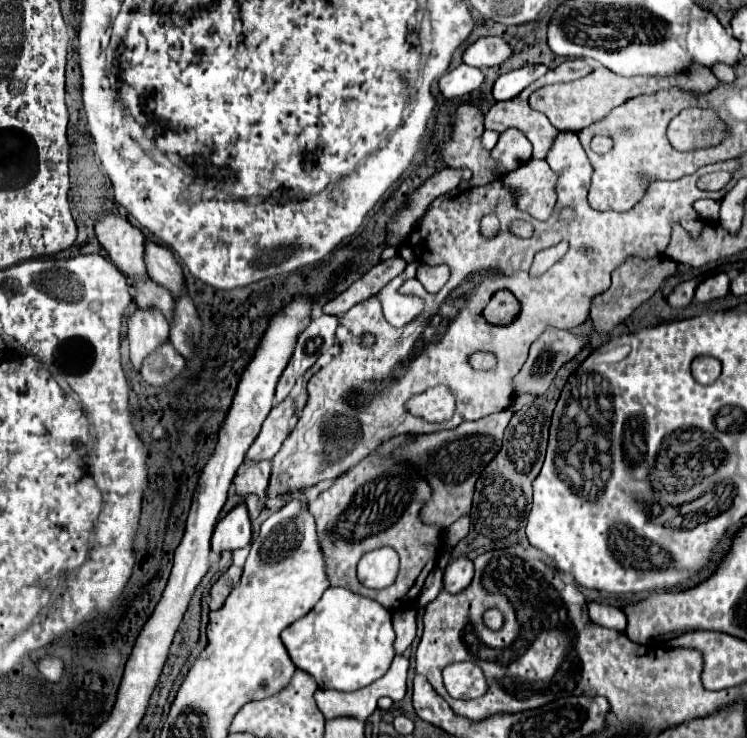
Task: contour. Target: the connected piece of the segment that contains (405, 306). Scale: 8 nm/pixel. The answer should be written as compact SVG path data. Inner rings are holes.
M413 261L411 265L407 265L407 269L389 282L385 289L381 289L381 293L379 293L385 319L393 327L407 325L423 309L423 301L419 297L407 297L407 295L399 295L397 293L404 281L416 277L417 267L419 267L419 261Z

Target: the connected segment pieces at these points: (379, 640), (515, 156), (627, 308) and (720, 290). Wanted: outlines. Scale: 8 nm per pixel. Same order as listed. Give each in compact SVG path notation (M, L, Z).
M329 587L305 617L281 633L281 639L295 667L313 675L319 689L357 691L387 673L395 631L389 611L377 601L345 587Z
M507 129L501 133L497 145L491 151L491 159L497 163L495 173L505 175L519 167L519 163L527 163L532 157L533 146L519 129Z
M659 255L651 261L625 261L619 269L615 269L613 273L613 283L611 287L595 297L593 307L591 307L591 321L593 321L593 331L597 335L607 335L611 333L613 327L617 327L621 321L625 321L641 303L645 303L659 287L665 279L677 275L677 263L673 259L669 259L667 255Z
M719 273L719 275L713 275L709 279L705 279L697 291L695 291L695 301L699 303L707 303L707 301L713 301L713 299L721 299L729 293L729 277L725 273Z

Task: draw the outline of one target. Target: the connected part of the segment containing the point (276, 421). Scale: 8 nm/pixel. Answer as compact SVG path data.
M287 397L281 405L273 407L271 413L267 415L261 433L245 453L243 463L253 463L253 461L263 461L275 457L275 453L281 449L287 433L289 433L289 419L293 415L293 399Z

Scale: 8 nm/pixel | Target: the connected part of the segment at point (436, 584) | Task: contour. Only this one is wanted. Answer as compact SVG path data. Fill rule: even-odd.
M435 567L435 569L429 573L429 577L425 579L425 585L423 585L421 595L419 595L419 599L417 599L419 607L425 607L427 603L431 603L431 601L441 593L441 589L443 589L443 569L441 569L441 567Z

